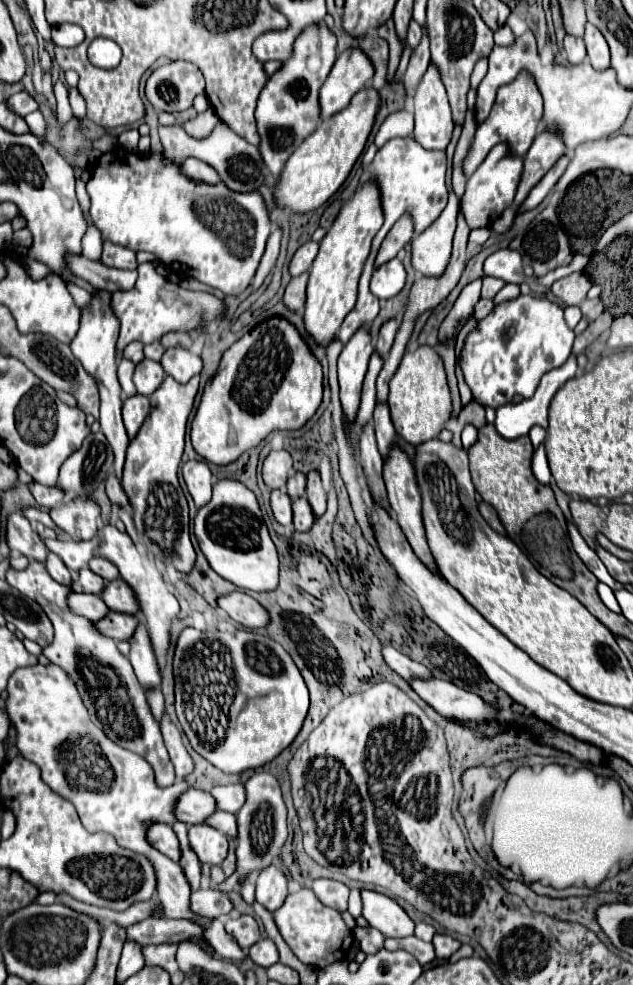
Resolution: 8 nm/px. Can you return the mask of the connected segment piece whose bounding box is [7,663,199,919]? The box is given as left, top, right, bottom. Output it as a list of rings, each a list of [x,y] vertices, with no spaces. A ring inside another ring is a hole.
[[[53,663],[51,665],[23,667],[11,675],[7,691],[9,691],[7,711],[9,711],[13,727],[17,729],[15,745],[19,747],[19,751],[25,759],[29,759],[37,767],[41,767],[43,781],[55,793],[59,793],[61,797],[69,799],[75,805],[79,819],[89,833],[99,833],[99,831],[109,833],[115,837],[115,841],[121,847],[131,849],[135,853],[141,853],[143,857],[147,857],[151,861],[151,865],[155,869],[155,877],[157,877],[157,897],[165,909],[165,917],[169,917],[169,919],[195,919],[195,917],[199,917],[199,915],[193,915],[189,911],[191,885],[189,885],[181,865],[169,861],[169,857],[161,855],[147,841],[147,829],[153,823],[173,825],[177,821],[175,805],[177,805],[179,797],[187,789],[191,789],[191,785],[185,781],[179,781],[179,783],[165,787],[165,789],[157,787],[155,777],[153,777],[153,767],[145,759],[141,759],[139,755],[135,755],[135,753],[119,747],[111,739],[107,739],[107,735],[103,731],[99,731],[99,727],[89,719],[89,713],[85,711],[85,705],[81,703],[77,689],[73,687],[73,683],[69,683],[69,677],[65,675],[65,671],[61,671],[61,667],[57,667]]]

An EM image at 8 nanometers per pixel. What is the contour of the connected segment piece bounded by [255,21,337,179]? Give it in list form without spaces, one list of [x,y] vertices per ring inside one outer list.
[[[325,21],[305,27],[299,33],[299,37],[295,39],[293,55],[287,61],[283,61],[281,69],[269,77],[269,81],[265,83],[265,87],[259,95],[257,111],[255,111],[257,131],[261,137],[259,151],[275,179],[279,177],[279,173],[281,173],[285,161],[291,157],[291,153],[319,125],[319,89],[325,83],[325,79],[329,77],[333,63],[337,59],[335,45],[337,45],[337,37],[325,25]]]

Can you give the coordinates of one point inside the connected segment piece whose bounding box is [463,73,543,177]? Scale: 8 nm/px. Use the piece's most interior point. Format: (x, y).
(518, 109)

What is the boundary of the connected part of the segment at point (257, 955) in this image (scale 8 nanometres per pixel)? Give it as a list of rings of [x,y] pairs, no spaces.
[[[269,937],[257,941],[257,943],[249,949],[249,957],[251,957],[253,963],[257,963],[257,965],[261,965],[261,967],[271,967],[273,963],[279,961],[277,947],[275,947],[275,943],[273,943]]]

